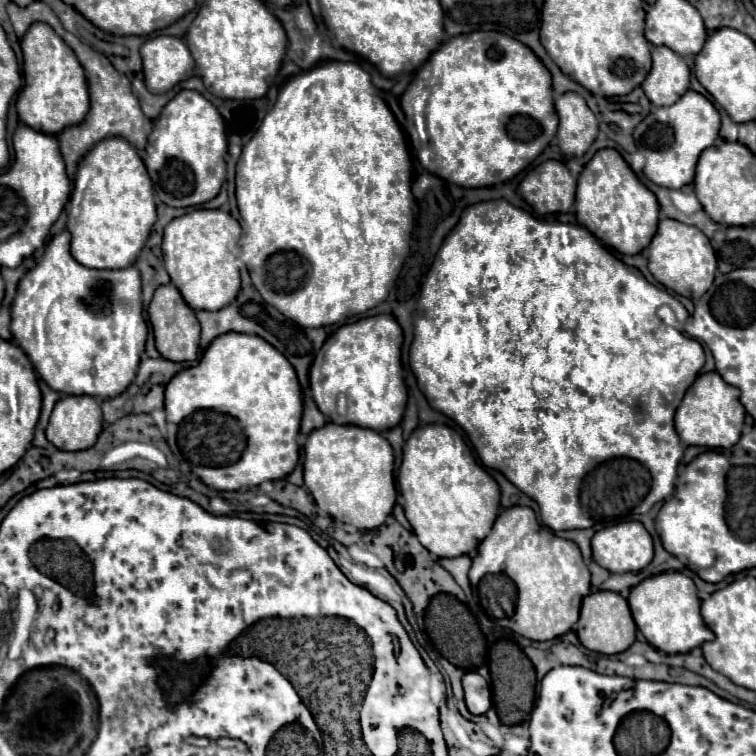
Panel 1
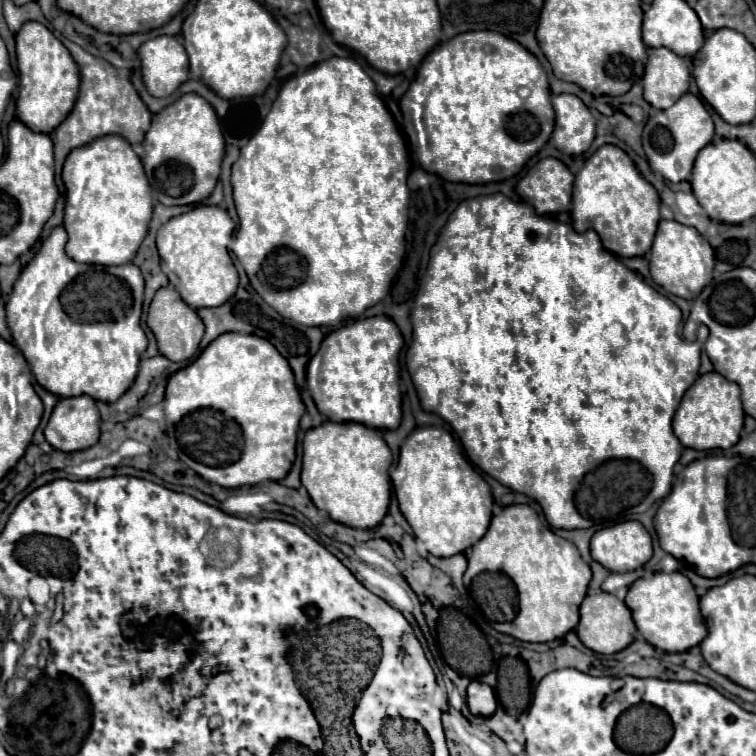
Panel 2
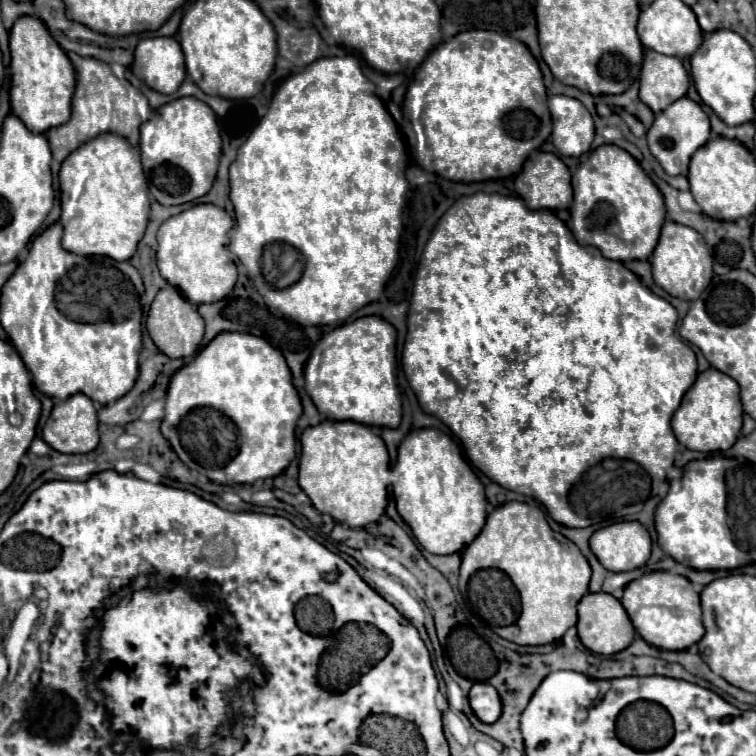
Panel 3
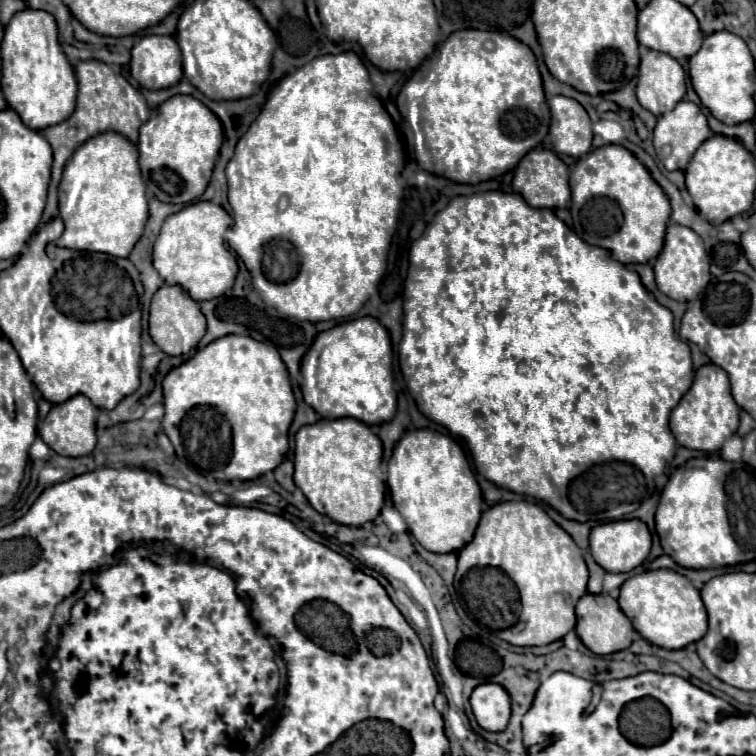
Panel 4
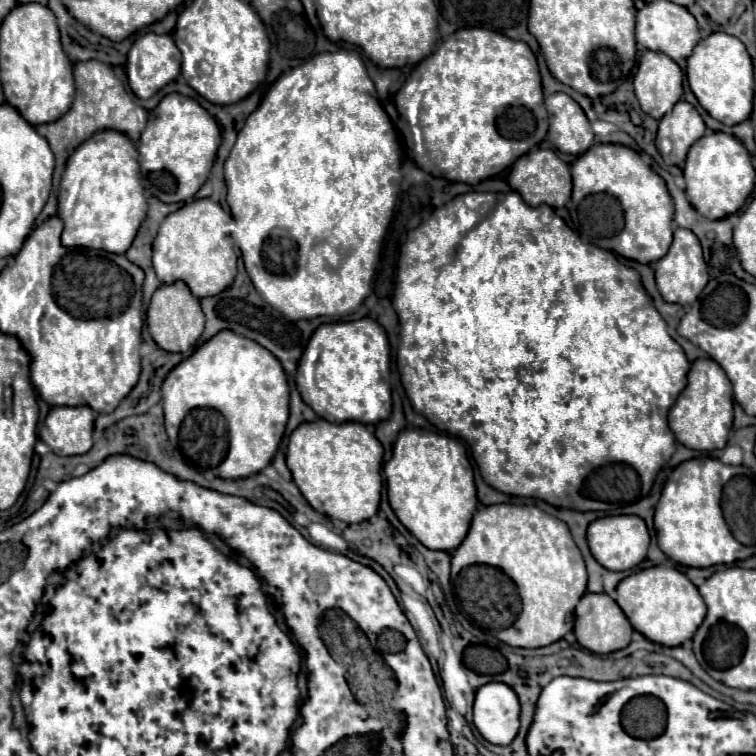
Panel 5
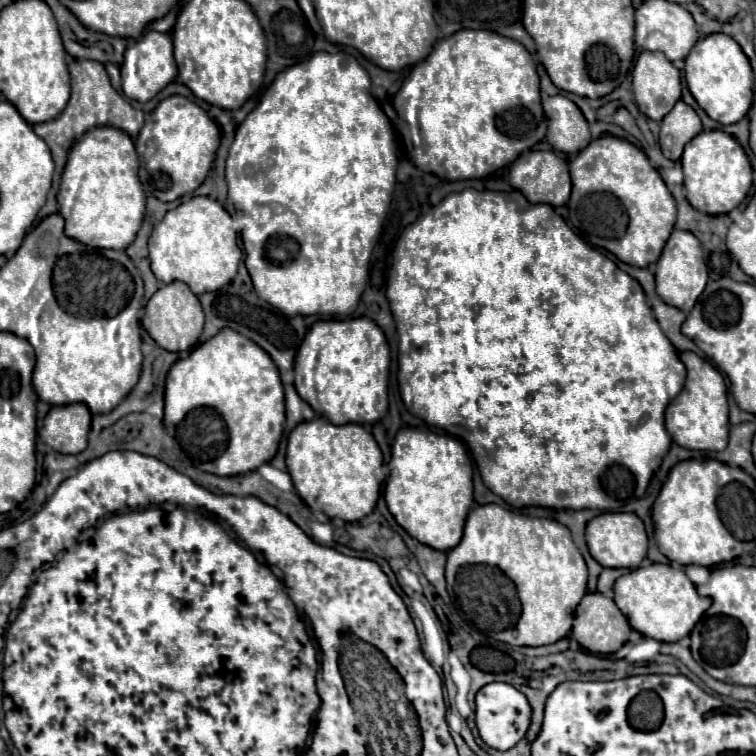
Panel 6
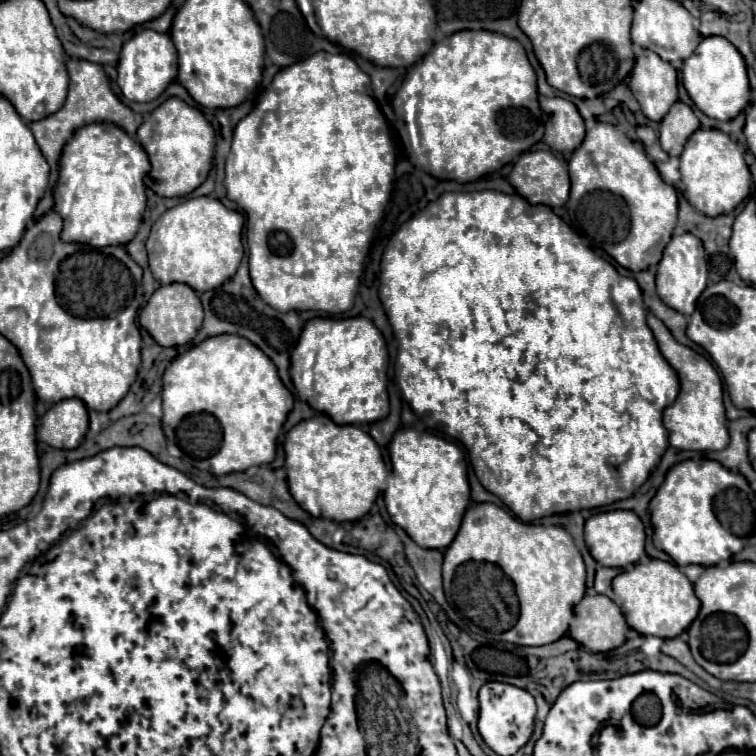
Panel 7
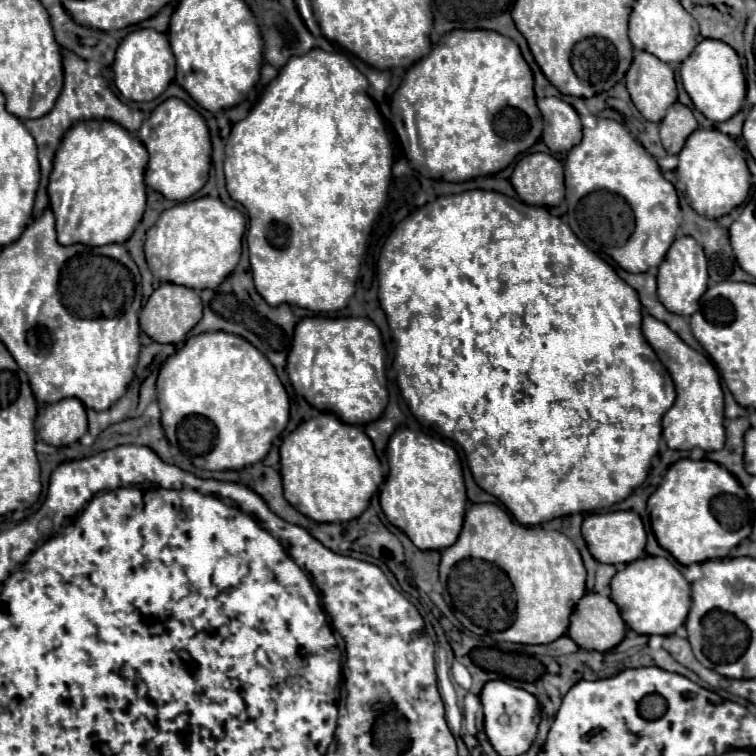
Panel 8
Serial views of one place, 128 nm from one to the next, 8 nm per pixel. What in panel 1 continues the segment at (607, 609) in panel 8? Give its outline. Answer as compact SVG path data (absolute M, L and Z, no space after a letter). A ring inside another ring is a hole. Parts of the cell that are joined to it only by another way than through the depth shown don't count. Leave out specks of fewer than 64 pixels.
M608 590L592 592L590 596L586 596L582 600L580 620L576 622L576 634L578 634L580 642L592 652L600 652L600 654L608 654L608 656L624 652L636 640L636 624L632 620L628 602L616 592L608 592Z

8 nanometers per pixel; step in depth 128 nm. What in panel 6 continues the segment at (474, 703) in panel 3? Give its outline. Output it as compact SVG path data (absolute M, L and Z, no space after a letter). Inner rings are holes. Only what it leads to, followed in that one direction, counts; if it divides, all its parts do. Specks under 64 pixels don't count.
M492 682L478 690L476 694L476 728L480 738L496 750L510 750L526 734L530 724L530 704L526 696L510 684Z

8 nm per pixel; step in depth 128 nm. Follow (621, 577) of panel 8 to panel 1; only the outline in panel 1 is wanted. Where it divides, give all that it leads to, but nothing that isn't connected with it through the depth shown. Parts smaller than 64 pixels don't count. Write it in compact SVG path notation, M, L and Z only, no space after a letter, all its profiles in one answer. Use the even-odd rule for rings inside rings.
M662 572L642 580L632 588L628 604L644 638L666 654L690 652L692 648L712 640L710 628L700 616L700 598L696 596L696 586L692 578L684 576L682 572Z

